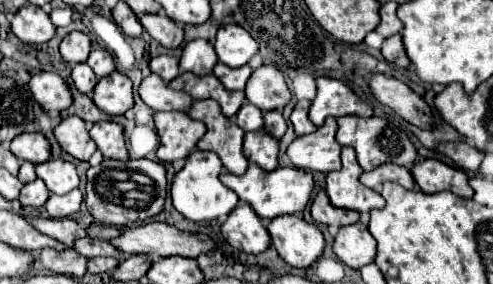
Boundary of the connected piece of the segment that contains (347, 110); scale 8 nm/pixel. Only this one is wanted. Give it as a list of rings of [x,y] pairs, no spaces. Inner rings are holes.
[[[318,77],[318,95],[310,105],[310,121],[320,127],[326,117],[344,117],[344,115],[356,115],[356,117],[372,117],[372,107],[360,101],[350,87],[346,87],[338,79],[330,77]]]

